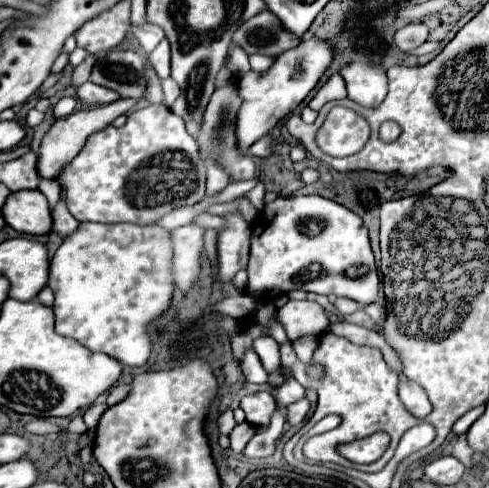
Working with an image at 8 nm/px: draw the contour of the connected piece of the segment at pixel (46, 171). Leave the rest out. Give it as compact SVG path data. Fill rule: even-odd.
M118 99L114 103L102 105L102 107L94 107L94 109L84 109L84 111L74 111L72 115L58 119L50 131L44 135L42 145L40 145L40 157L42 161L38 161L38 171L42 177L46 179L54 179L58 169L62 169L64 163L68 163L72 157L76 157L76 153L80 151L80 147L84 145L86 137L104 129L104 125L110 125L118 115L128 113L130 109L134 109L138 105L138 99Z

